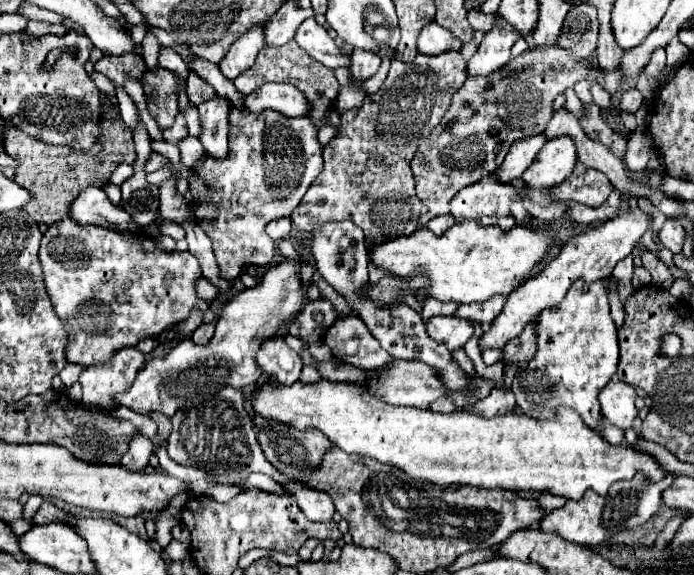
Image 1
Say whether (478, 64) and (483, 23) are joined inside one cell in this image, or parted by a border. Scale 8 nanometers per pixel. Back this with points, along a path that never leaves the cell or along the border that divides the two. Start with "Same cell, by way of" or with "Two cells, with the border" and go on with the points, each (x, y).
Two cells, with the border (485, 35), (487, 33), (490, 33), (490, 30), (493, 30), (497, 26), (497, 23), (502, 20)

